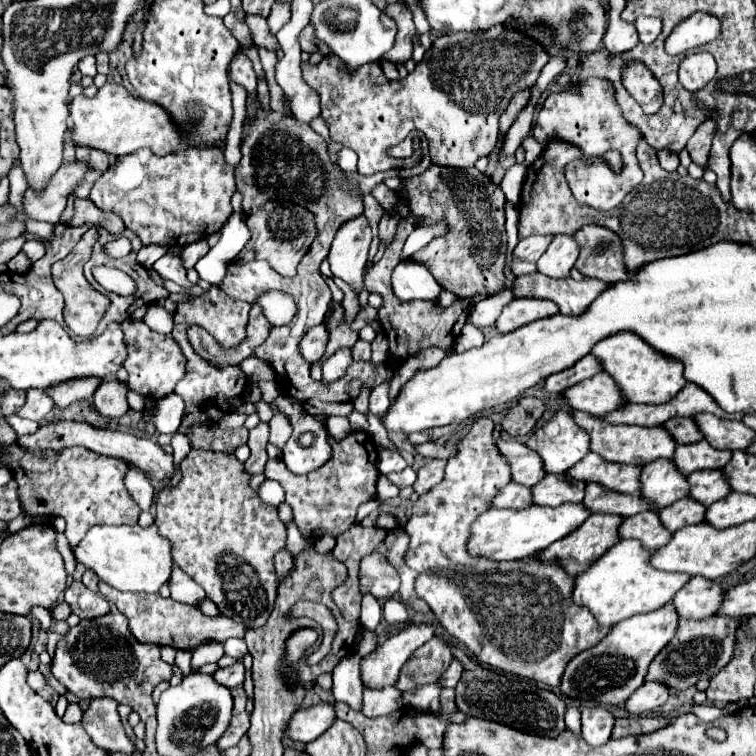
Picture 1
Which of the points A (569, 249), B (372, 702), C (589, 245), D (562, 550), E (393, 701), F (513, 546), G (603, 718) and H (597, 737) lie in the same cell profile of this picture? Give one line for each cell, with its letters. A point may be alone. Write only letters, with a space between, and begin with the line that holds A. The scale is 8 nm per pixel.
A
B E
C
D
F
G H

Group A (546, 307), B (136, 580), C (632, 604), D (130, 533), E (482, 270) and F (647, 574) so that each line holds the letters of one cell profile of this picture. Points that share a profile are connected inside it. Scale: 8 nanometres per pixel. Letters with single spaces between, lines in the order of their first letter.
A
B D
C F
E

